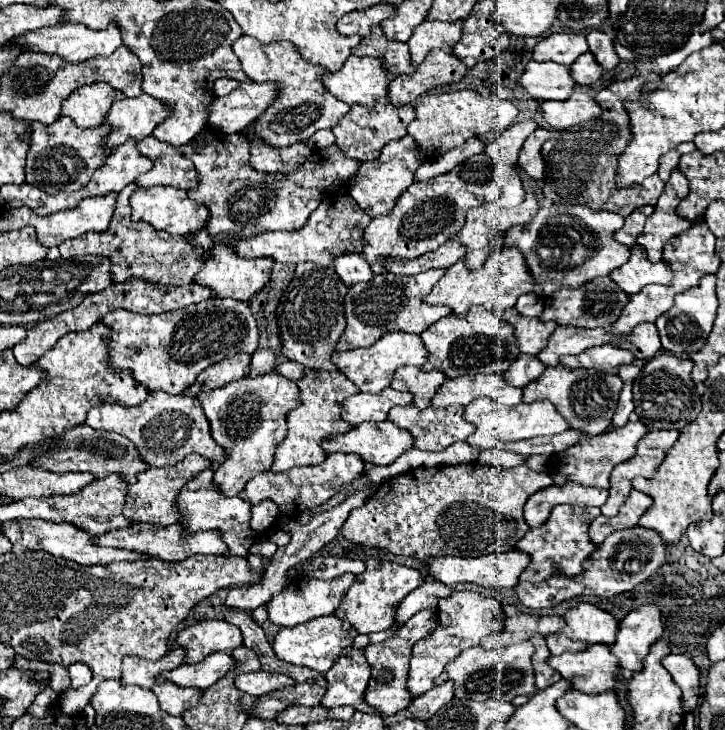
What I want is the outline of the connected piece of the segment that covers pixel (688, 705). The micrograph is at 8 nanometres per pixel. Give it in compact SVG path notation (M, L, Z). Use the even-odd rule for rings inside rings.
M670 654L662 660L662 666L670 672L672 680L682 690L682 708L684 712L692 712L700 700L700 670L694 666L690 656L686 654Z

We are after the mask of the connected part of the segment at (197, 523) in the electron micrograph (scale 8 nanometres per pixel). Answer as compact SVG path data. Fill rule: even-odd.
M210 468L202 470L192 480L188 480L176 498L176 510L182 514L182 518L180 518L180 524L184 528L182 536L190 536L190 534L202 532L202 530L218 530L224 544L228 546L230 556L246 556L248 548L256 540L264 538L262 534L258 534L250 528L250 508L252 506L248 502L244 502L242 498L222 496L222 492L212 482Z

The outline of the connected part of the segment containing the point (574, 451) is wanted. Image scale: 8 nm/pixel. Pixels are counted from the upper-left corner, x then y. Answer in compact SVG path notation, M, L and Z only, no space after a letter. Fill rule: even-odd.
M640 420L626 422L620 428L610 428L604 434L592 436L588 440L580 440L578 444L566 448L564 452L554 454L548 460L546 470L550 472L554 484L558 484L558 486L562 486L564 482L578 482L578 484L584 484L584 486L608 488L608 476L610 476L612 468L618 462L624 462L624 460L628 460L636 454L636 444L638 444L638 440L644 438L646 432L648 432L648 428Z

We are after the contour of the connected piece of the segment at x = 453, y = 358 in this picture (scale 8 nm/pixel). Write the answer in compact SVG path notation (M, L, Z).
M474 306L464 316L446 316L426 328L420 334L424 348L428 350L426 364L422 364L422 372L438 370L448 378L458 378L466 374L502 374L516 360L518 346L514 338L514 328L498 318L494 312L488 312L482 306Z

